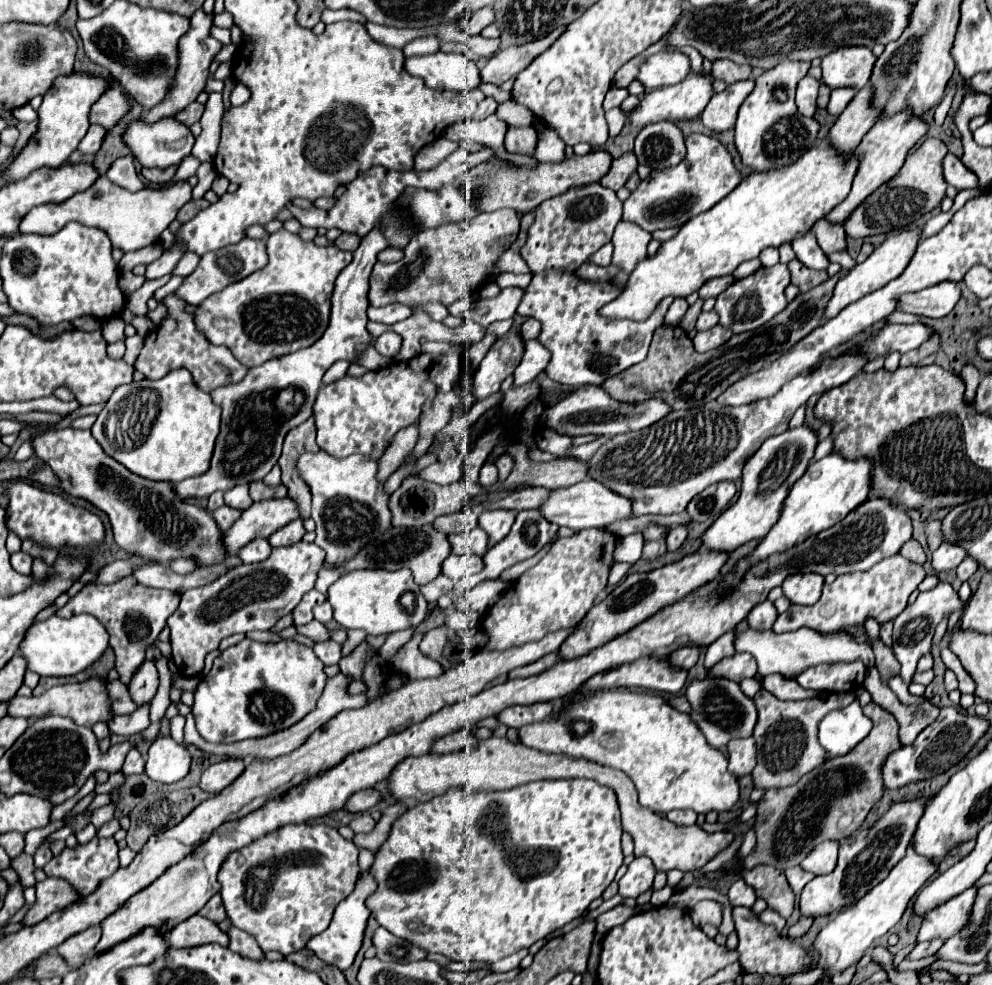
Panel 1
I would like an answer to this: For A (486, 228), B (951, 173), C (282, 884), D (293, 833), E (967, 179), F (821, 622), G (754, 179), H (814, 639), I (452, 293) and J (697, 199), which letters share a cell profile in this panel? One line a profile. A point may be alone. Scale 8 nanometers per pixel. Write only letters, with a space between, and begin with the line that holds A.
A I
B E
C D
F
G
H
J

